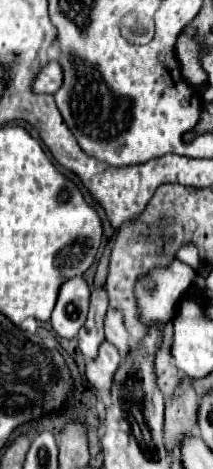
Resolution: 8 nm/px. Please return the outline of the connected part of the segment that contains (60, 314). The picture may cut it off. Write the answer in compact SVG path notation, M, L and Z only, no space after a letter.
M71 277L59 287L57 303L51 315L51 327L59 337L73 339L87 319L89 285L83 277Z

